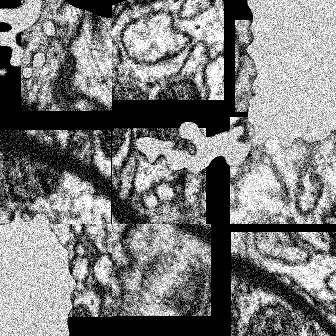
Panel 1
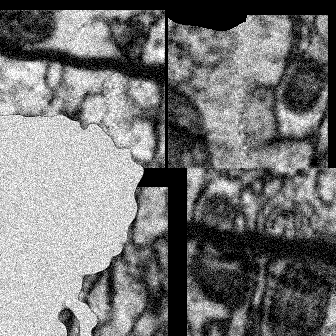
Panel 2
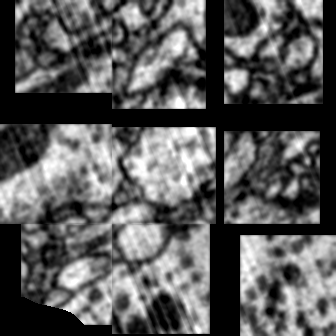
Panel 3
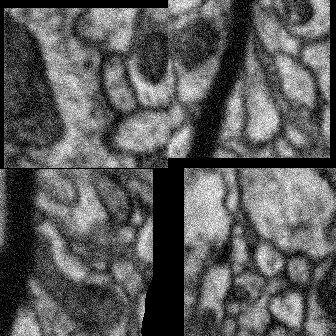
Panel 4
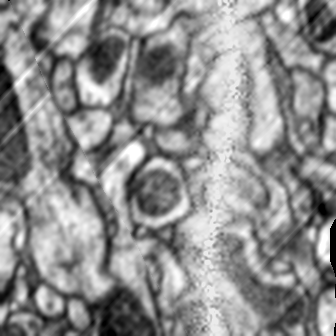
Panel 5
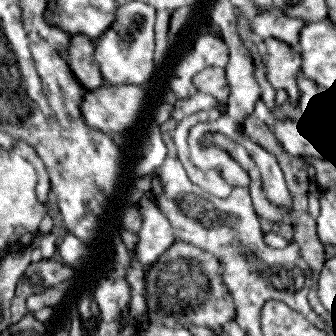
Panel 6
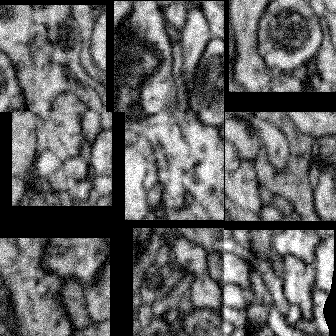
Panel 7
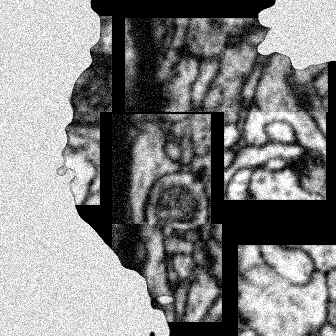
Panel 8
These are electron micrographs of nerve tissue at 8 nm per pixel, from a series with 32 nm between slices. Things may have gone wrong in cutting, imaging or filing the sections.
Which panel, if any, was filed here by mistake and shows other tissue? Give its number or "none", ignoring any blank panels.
3

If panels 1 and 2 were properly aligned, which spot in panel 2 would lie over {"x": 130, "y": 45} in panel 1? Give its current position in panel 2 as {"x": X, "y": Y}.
{"x": 321, "y": 26}

